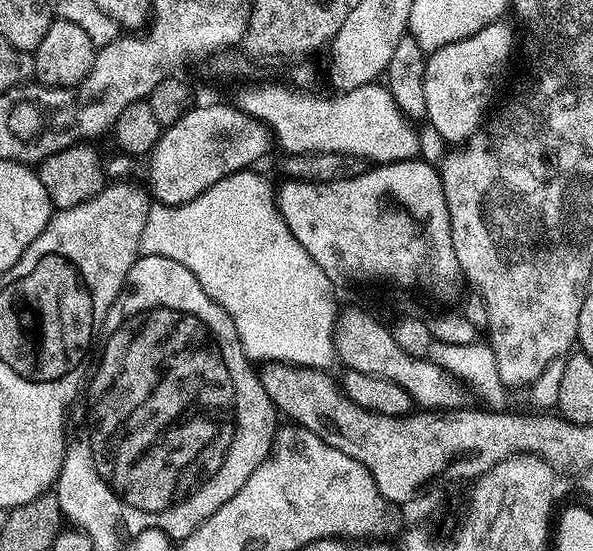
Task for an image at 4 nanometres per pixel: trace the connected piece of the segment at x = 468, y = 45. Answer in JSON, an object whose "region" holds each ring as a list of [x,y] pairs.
{"region":[[[496,22],[477,30],[469,38],[461,38],[457,42],[449,42],[449,46],[441,46],[437,51],[430,53],[425,66],[425,110],[426,119],[447,140],[462,142],[479,127],[484,119],[483,103],[487,100],[487,91],[491,88],[491,79],[503,68],[507,55],[511,52],[511,32],[503,25]]]}

